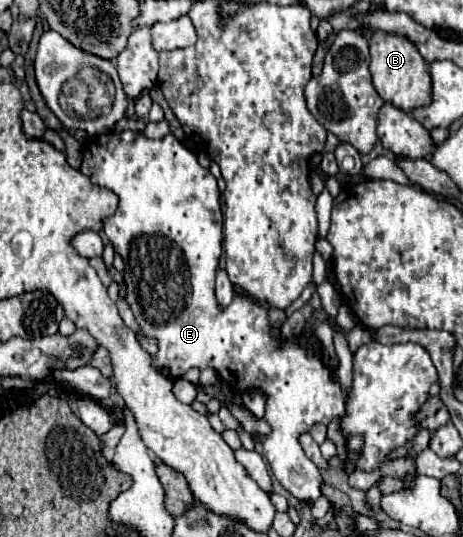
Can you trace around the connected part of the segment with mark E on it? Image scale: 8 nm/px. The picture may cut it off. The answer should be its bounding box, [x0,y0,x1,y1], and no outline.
[79,131,345,503]

